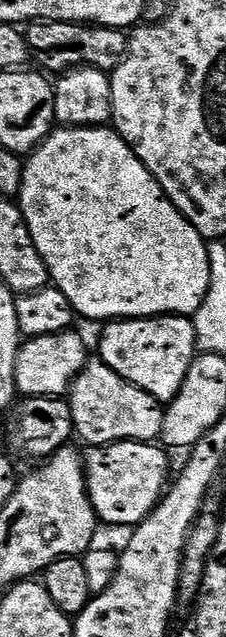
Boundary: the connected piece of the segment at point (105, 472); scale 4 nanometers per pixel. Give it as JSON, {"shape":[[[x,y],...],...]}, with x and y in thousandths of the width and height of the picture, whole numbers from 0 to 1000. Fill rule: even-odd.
{"shape":[[[549,692],[376,703],[381,772],[407,799],[456,823],[588,830],[699,794],[761,746],[752,721],[730,714],[739,710],[704,702],[681,695]]]}

